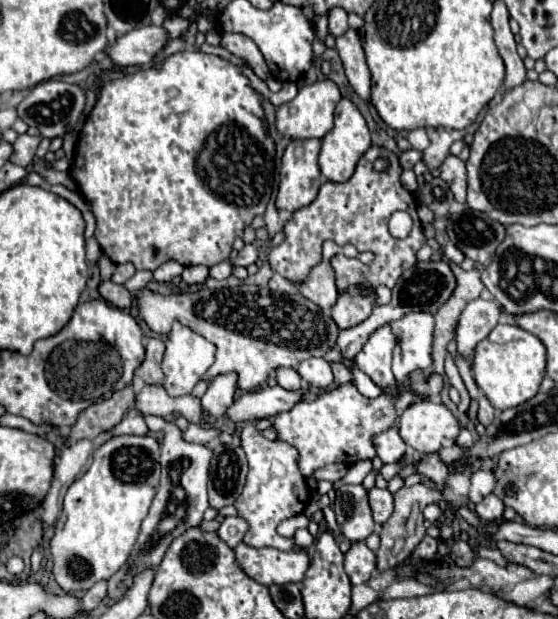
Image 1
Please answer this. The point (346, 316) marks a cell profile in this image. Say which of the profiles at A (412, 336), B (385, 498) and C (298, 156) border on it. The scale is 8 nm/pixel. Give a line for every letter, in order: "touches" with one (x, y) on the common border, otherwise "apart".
A: apart
B: apart
C: apart

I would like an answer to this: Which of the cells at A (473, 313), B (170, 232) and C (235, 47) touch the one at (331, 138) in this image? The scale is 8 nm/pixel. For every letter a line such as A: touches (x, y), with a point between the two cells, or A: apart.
A: apart
B: apart
C: apart

